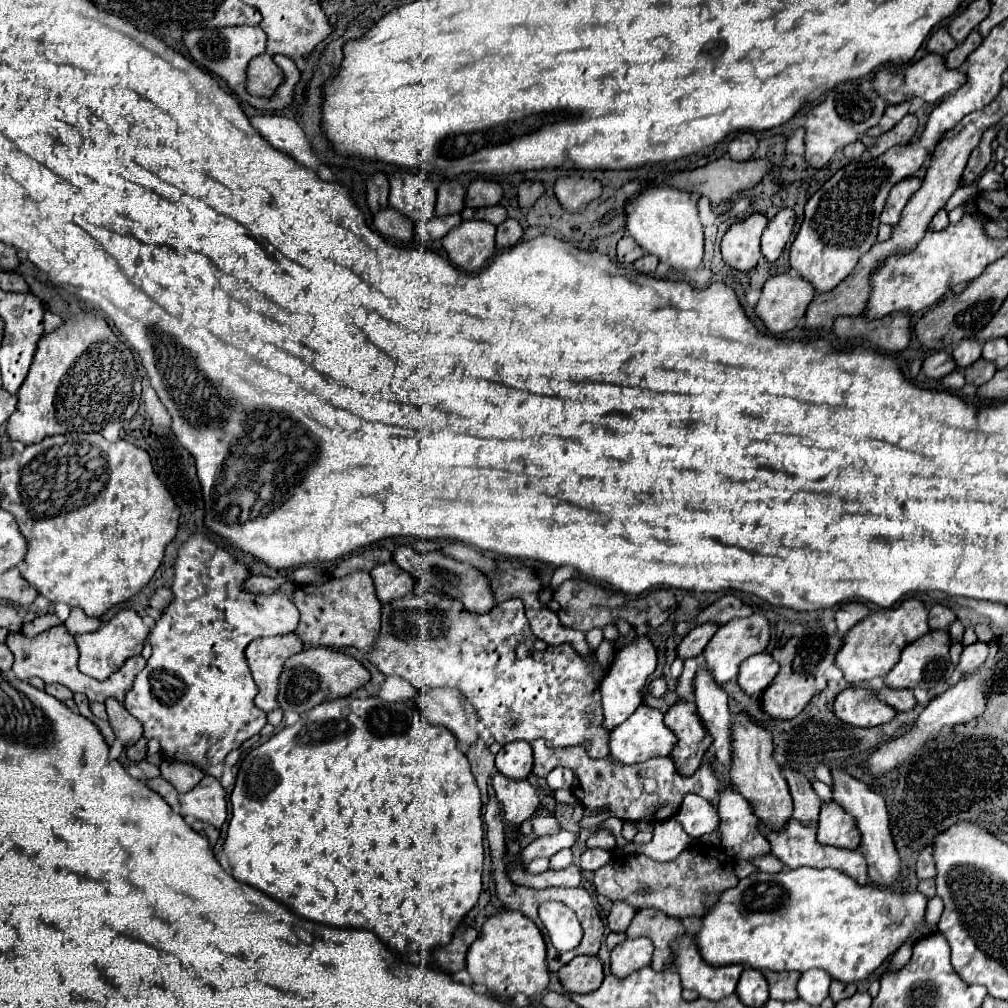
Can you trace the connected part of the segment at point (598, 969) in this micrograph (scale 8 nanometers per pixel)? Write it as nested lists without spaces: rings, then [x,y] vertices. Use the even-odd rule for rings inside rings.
[[[576,956],[558,972],[560,984],[570,994],[590,994],[600,988],[604,972],[598,956]]]

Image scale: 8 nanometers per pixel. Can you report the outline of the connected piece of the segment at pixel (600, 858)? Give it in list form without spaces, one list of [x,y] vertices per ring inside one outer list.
[[[584,850],[582,854],[582,870],[588,870],[588,872],[596,872],[598,868],[602,868],[604,864],[608,864],[608,860],[612,858],[610,852],[604,852],[604,850]]]

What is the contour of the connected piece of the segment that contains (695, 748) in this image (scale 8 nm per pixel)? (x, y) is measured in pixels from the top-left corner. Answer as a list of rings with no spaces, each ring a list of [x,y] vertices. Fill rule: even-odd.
[[[694,702],[674,704],[664,716],[664,724],[676,734],[676,748],[672,748],[670,758],[674,760],[678,774],[692,776],[712,744],[712,736],[708,736],[708,730],[702,726]]]

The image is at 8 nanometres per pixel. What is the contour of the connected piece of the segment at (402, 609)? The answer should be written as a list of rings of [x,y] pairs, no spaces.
[[[434,592],[406,596],[392,604],[384,604],[380,640],[376,650],[368,652],[368,658],[382,674],[400,676],[418,690],[428,690],[434,686],[458,688],[476,708],[478,718],[490,730],[494,740],[502,746],[516,740],[532,742],[536,738],[544,738],[548,748],[566,748],[592,742],[588,750],[592,758],[608,756],[608,730],[602,726],[598,680],[592,678],[588,662],[580,660],[570,644],[550,646],[538,640],[530,630],[524,604],[518,598],[496,604],[492,612],[484,616],[470,614],[460,602]]]

